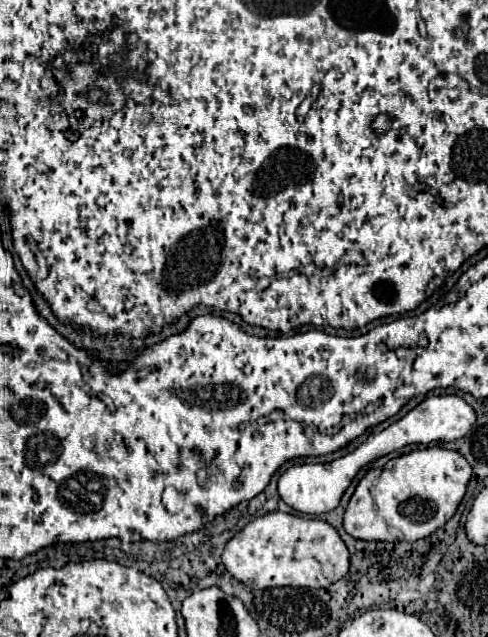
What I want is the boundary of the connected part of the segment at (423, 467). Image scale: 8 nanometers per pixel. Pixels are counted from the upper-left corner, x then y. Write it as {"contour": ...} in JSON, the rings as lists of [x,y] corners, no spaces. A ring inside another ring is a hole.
{"contour":[[[427,447],[399,455],[389,463],[385,463],[379,475],[377,469],[371,469],[359,481],[345,511],[343,527],[349,535],[363,541],[417,541],[429,537],[435,529],[443,527],[455,515],[467,491],[469,479],[471,479],[471,465],[457,451],[449,451],[443,447]]]}

